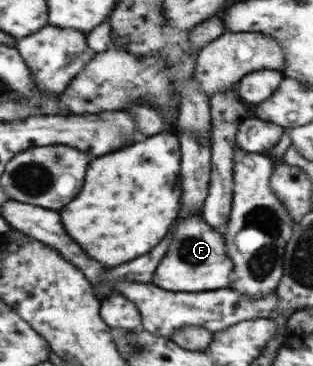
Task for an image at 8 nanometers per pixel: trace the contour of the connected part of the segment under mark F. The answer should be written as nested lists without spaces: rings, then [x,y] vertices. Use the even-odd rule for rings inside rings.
[[[200,214],[188,216],[184,220],[178,220],[174,240],[170,242],[166,256],[158,264],[152,282],[164,290],[170,291],[172,288],[172,292],[202,292],[228,288],[234,276],[232,262],[226,249],[225,237],[212,229]]]

